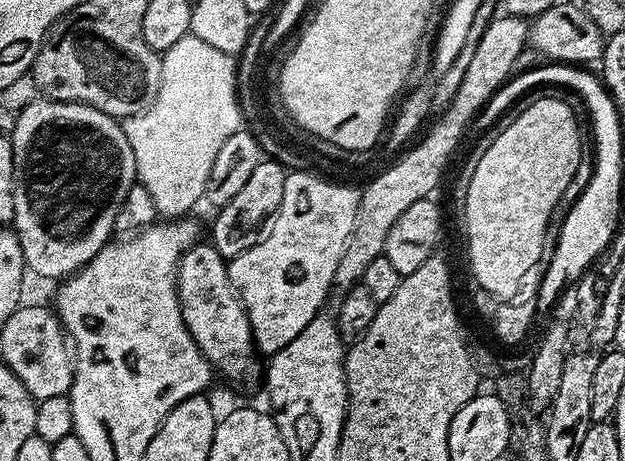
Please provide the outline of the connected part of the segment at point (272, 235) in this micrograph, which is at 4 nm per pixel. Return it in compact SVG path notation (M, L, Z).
M289 172L286 187L282 187L282 203L270 228L257 245L228 261L228 278L248 313L252 340L261 354L271 355L286 347L286 343L297 337L302 327L325 308L324 300L336 285L338 259L342 259L342 251L350 239L359 206L360 193L348 185L335 185L312 173Z

